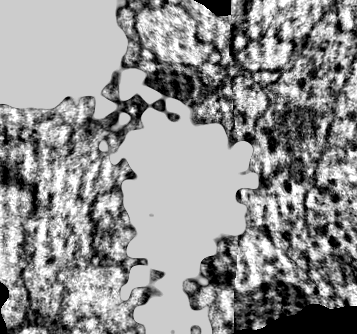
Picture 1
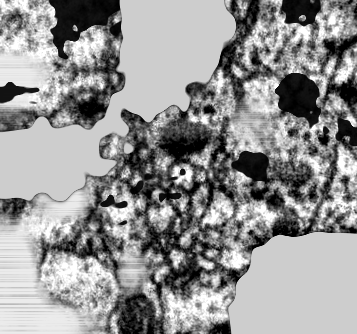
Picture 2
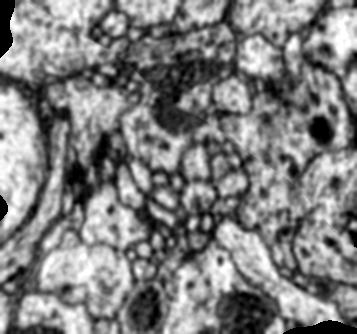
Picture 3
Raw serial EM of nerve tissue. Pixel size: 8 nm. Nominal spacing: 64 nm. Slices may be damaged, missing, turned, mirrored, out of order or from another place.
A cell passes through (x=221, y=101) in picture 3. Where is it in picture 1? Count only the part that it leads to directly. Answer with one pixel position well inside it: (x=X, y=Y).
(x=249, y=99)

